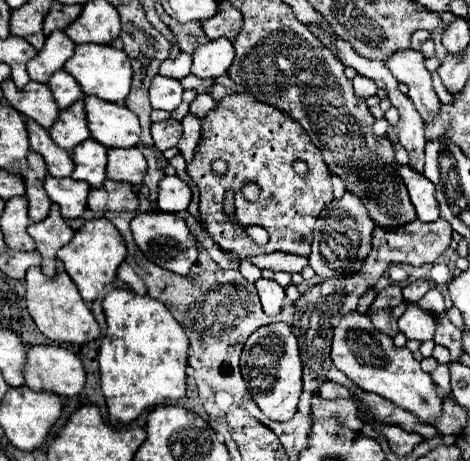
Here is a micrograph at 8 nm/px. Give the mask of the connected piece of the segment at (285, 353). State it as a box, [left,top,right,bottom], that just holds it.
[240,322,302,422]

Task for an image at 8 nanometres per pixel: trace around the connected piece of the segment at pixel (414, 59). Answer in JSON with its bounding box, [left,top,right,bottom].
[386,50,440,124]

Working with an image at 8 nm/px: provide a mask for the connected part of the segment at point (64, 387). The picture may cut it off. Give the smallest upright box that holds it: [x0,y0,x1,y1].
[26,346,86,398]

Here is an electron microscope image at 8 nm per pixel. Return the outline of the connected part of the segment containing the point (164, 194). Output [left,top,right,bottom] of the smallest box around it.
[158,176,192,212]

